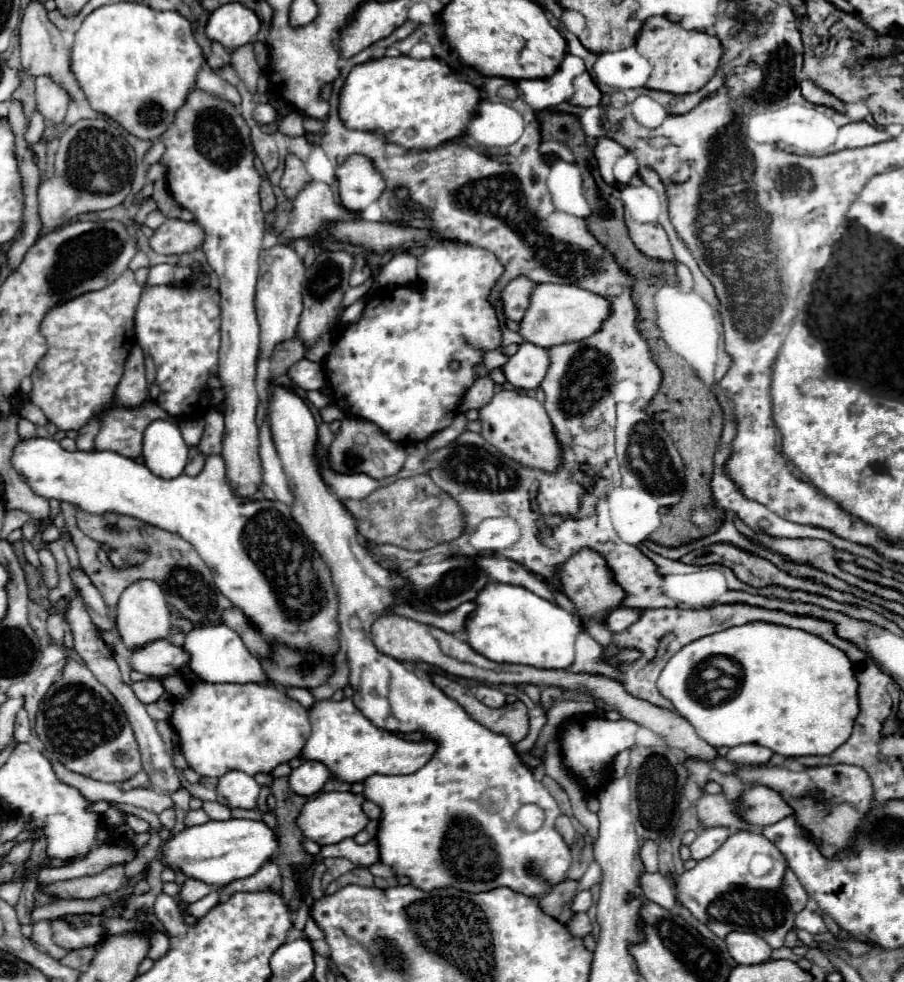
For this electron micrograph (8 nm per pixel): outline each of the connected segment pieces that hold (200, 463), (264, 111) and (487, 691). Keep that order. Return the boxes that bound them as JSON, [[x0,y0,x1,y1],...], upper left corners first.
[[185,446,205,476],[253,104,277,124],[475,684,505,706]]

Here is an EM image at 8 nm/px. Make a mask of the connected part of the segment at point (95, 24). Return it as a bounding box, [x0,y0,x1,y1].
[71,2,205,140]

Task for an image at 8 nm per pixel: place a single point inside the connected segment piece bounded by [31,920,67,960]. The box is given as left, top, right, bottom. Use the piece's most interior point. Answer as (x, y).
(41, 935)

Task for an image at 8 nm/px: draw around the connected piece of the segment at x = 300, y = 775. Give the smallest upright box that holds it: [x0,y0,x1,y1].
[289,760,331,796]

